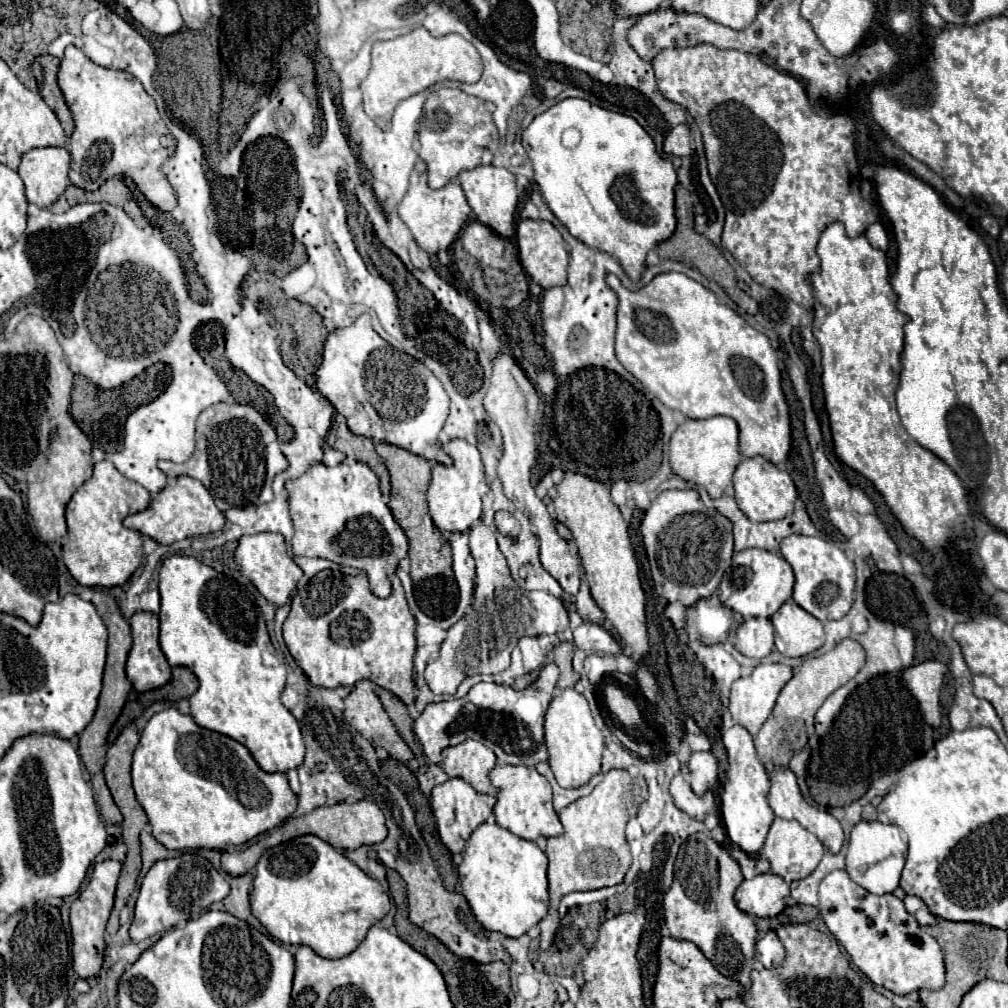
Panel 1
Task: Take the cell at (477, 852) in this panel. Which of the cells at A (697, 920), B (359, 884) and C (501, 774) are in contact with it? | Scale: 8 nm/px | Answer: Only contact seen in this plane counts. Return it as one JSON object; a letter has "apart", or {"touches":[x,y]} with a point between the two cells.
{"A":"apart","B":"apart","C":{"touches":[511,831]}}

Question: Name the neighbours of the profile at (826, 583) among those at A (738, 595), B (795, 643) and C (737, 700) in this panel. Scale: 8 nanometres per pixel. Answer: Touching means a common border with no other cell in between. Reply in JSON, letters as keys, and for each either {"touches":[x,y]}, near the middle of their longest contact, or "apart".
{"A":{"touches":[792,571]},"B":{"touches":[808,611]},"C":"apart"}

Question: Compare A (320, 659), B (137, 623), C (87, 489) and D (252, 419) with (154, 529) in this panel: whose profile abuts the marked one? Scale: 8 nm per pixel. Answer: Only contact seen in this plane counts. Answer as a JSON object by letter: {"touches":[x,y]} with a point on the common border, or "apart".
{"A":"apart","B":"apart","C":{"touches":[135,513]},"D":{"touches":[206,489]}}

